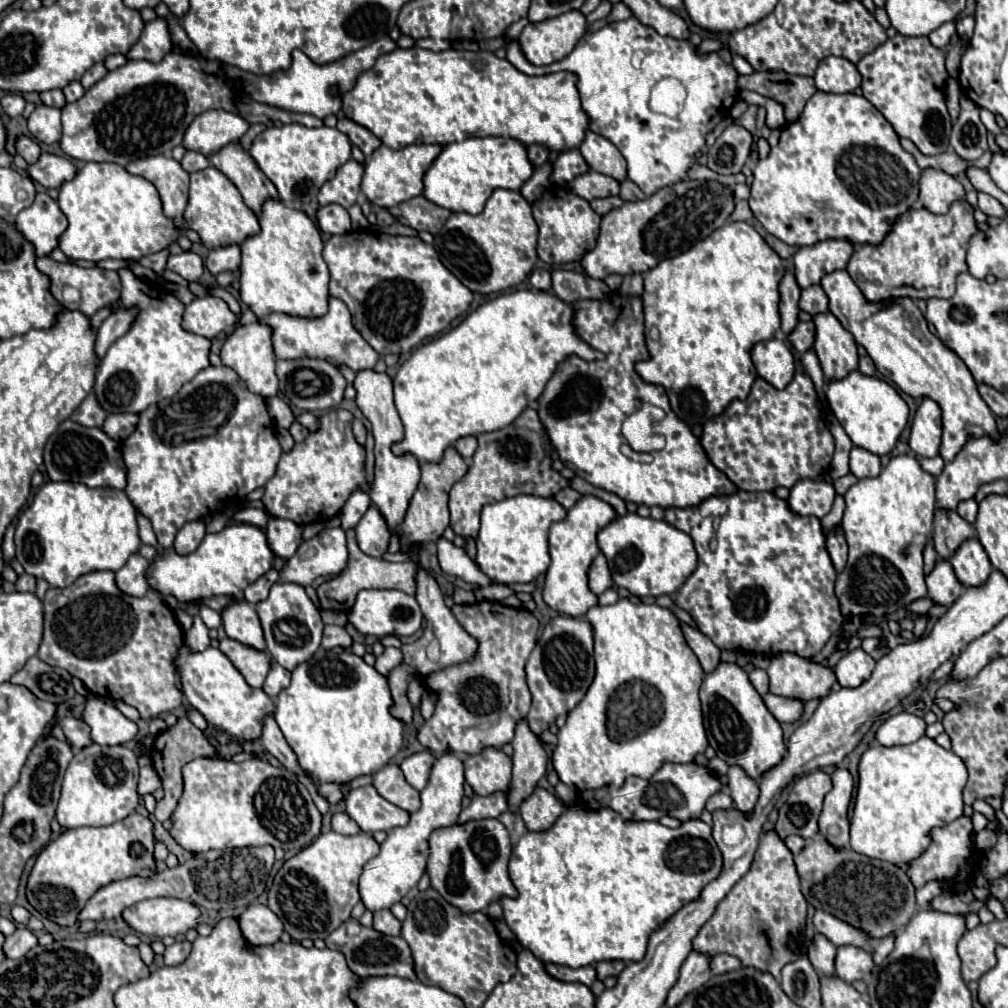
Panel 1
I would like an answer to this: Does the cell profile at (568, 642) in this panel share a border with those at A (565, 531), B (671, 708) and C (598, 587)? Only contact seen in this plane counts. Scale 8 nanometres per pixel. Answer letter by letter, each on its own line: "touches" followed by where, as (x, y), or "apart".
A: touches (571, 616)
B: touches (594, 665)
C: apart

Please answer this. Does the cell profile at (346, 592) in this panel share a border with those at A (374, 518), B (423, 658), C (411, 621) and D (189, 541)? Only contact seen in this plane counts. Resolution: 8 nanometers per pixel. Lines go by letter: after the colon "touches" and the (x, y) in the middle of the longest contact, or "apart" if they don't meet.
A: touches (361, 549)
B: touches (414, 575)
C: touches (379, 589)
D: apart

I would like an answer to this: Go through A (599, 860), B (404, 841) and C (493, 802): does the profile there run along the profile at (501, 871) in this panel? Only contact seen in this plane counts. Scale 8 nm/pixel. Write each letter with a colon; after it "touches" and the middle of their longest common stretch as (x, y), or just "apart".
A: touches (509, 877)
B: touches (428, 843)
C: touches (477, 820)

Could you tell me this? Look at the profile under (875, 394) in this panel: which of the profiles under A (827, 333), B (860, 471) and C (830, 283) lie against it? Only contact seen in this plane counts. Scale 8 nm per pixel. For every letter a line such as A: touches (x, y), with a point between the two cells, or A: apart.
A: touches (842, 377)
B: touches (867, 450)
C: touches (888, 382)

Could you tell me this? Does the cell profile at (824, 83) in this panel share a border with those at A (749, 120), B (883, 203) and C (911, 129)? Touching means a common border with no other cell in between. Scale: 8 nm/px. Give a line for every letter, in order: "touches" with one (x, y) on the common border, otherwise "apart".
A: apart
B: touches (837, 93)
C: touches (861, 76)

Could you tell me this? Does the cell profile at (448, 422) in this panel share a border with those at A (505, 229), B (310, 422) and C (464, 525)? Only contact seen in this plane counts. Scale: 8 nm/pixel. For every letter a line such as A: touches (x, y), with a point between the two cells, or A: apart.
A: touches (509, 289)
B: apart
C: touches (506, 425)

